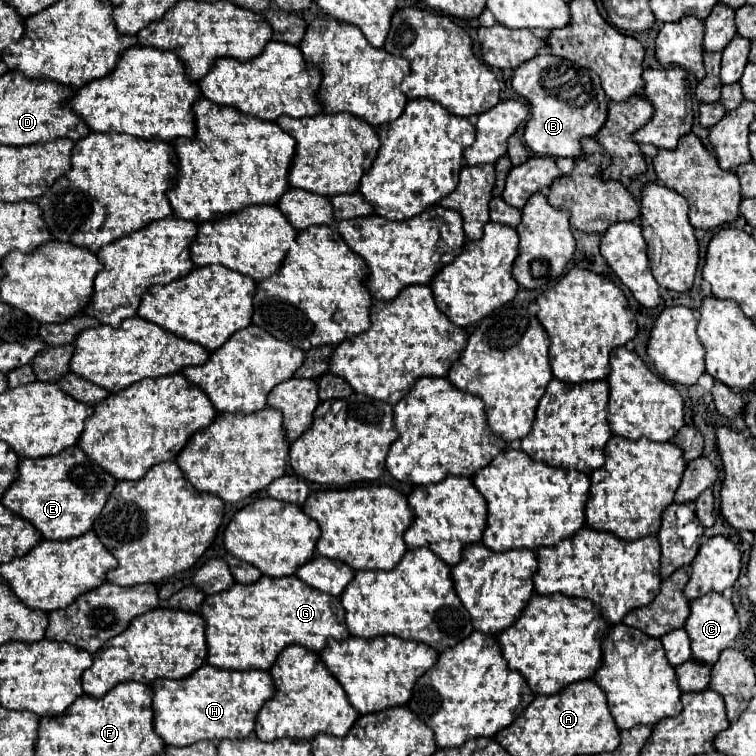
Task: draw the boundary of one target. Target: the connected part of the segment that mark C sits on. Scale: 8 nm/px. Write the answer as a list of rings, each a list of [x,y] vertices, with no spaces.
[[[706,593],[704,597],[690,601],[690,617],[686,619],[684,629],[692,641],[694,659],[700,663],[706,663],[706,665],[716,663],[720,651],[726,649],[730,645],[730,641],[734,641],[734,637],[740,633],[738,615],[734,611],[732,601],[724,599],[720,593]]]

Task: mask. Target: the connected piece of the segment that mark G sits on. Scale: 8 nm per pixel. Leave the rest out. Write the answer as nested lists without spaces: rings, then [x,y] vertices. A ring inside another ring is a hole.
[[[262,575],[250,585],[234,583],[230,589],[206,597],[200,615],[206,621],[206,661],[220,669],[270,669],[288,645],[302,645],[320,653],[328,639],[342,641],[348,637],[340,599],[308,587],[294,575]]]

